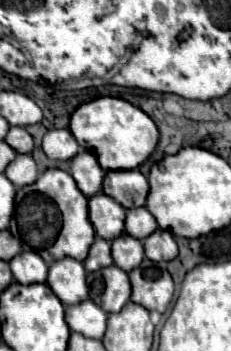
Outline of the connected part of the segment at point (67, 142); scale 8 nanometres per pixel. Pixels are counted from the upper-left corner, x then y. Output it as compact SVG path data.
M68 128L50 130L48 134L44 134L42 148L44 148L46 156L54 158L54 160L72 160L80 152L80 144L76 142L76 138L72 136L72 132Z

